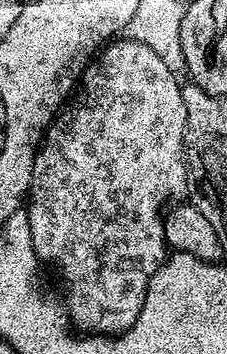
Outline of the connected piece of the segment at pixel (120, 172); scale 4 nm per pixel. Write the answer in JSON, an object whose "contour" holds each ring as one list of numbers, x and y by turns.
{"contour":[[116,38,104,45,92,63,84,70,74,95,60,109,52,124,44,134,36,149,32,185,28,188,26,211,30,238,34,242,36,256,41,265,56,268,60,280,64,283,63,299,66,301,66,311,73,329,93,336,113,337,120,335,142,314,142,306,146,302,146,290,150,286,150,278,164,265,170,249,164,240,164,216,162,213,173,202,179,201,180,196,189,191,188,161,184,131,186,130,186,102,182,102,182,84,176,81,177,73,150,46,142,46,142,42,127,38]]}

